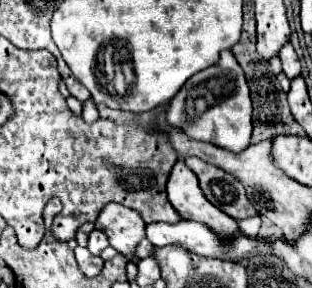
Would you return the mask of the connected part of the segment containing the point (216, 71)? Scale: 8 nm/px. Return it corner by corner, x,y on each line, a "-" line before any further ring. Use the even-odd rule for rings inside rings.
225,50
215,66
191,76
175,94
167,108
167,124
189,134
193,140
211,142
229,152
241,152
249,146
251,138
251,110
245,72
237,64
231,50

